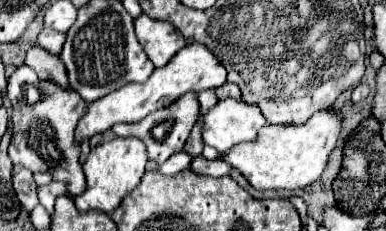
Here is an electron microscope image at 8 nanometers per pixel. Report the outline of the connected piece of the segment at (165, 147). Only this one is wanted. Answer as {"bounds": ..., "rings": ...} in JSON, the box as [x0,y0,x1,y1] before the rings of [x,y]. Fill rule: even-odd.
{"bounds":[113,93,199,163],"rings":[[[185,93],[185,95],[181,95],[177,101],[173,101],[171,105],[149,113],[149,115],[147,115],[143,121],[139,121],[139,123],[117,123],[117,125],[113,125],[113,133],[119,135],[119,137],[139,137],[139,139],[147,145],[149,161],[153,161],[153,163],[163,163],[163,161],[167,161],[173,153],[177,153],[177,151],[183,149],[183,145],[185,145],[185,141],[187,141],[187,137],[189,137],[189,133],[191,133],[191,129],[193,129],[193,125],[195,125],[197,119],[199,119],[197,93]],[[159,123],[167,123],[167,131],[165,131],[165,137],[163,137],[161,141],[155,139],[153,133],[151,133],[153,127],[159,125]]]}

